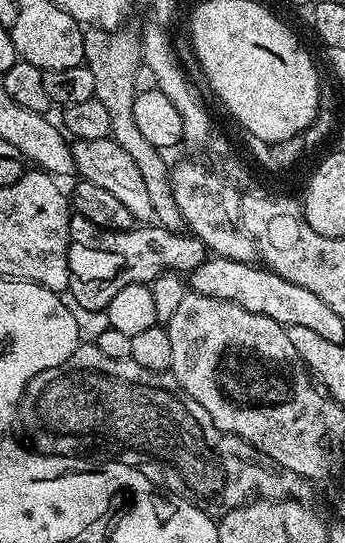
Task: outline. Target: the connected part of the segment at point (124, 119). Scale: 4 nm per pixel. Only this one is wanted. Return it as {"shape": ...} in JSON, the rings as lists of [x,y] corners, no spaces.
{"shape":[[[101,28],[87,29],[82,36],[84,44],[84,65],[92,72],[92,80],[96,84],[94,97],[104,104],[108,111],[108,117],[112,120],[110,125],[110,137],[128,156],[132,156],[132,164],[140,168],[140,176],[148,188],[148,204],[152,204],[152,215],[157,225],[165,230],[175,232],[183,229],[182,213],[176,204],[176,196],[172,192],[170,183],[171,163],[166,163],[167,155],[157,150],[149,140],[141,135],[136,128],[136,119],[133,115],[134,97],[138,94],[140,86],[138,82],[138,69],[143,69],[142,43],[126,31],[126,28],[116,30],[104,30]]]}

